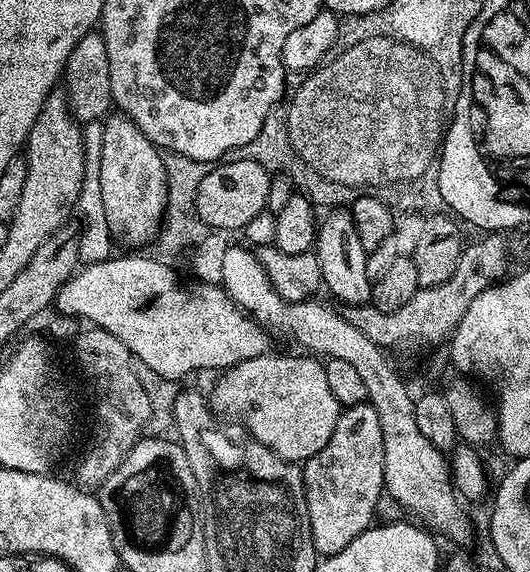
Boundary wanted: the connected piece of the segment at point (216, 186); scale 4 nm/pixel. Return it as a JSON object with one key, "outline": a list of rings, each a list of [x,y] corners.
{"outline":[[[251,160],[236,163],[216,163],[213,170],[202,179],[198,186],[196,210],[209,230],[236,229],[243,231],[246,223],[254,219],[254,215],[267,210],[267,196],[270,194],[273,174],[268,165]]]}

